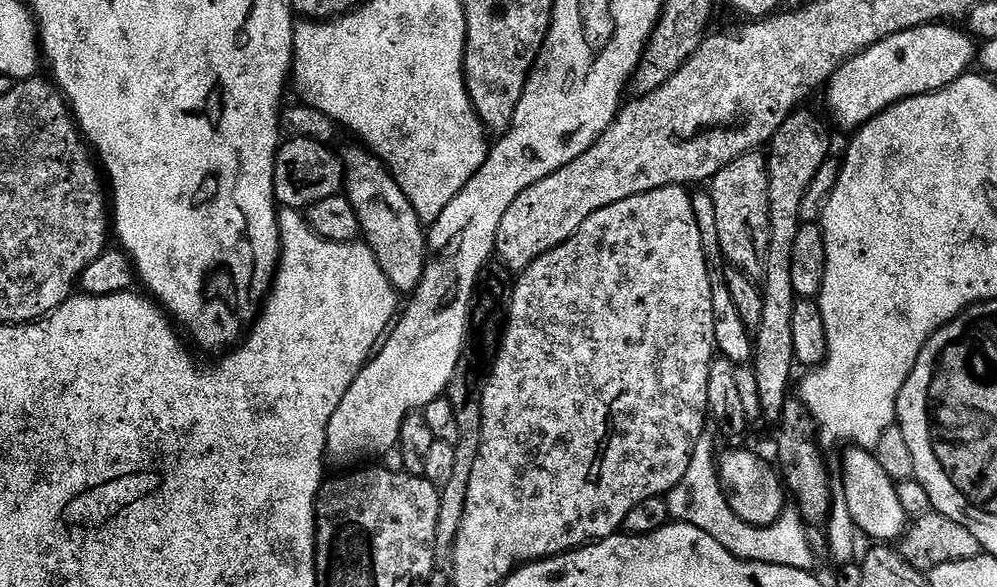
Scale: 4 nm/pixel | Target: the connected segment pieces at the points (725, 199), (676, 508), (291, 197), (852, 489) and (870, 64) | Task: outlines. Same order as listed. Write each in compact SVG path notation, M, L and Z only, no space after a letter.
M763 151L747 152L730 166L712 177L710 191L714 198L714 211L718 217L718 242L724 252L725 261L753 278L763 277L766 254L770 250L770 178L768 177L768 157Z
M706 430L702 434L698 446L694 446L690 470L682 474L682 482L678 482L678 486L674 486L666 497L672 520L682 524L693 524L698 526L698 530L706 530L706 534L722 542L726 550L730 550L743 560L807 569L808 559L812 556L812 544L808 541L809 525L799 511L785 511L773 524L767 524L764 528L759 528L757 524L742 522L742 518L734 514L734 510L728 505L724 489L720 487L720 473L714 463L714 457L717 455L715 444L717 433L713 432Z
M296 136L292 140L285 139L276 153L276 198L283 207L307 210L314 202L322 198L341 195L344 187L344 161L331 151L329 145L320 140L311 140L305 136Z
M848 446L845 449L842 502L848 507L848 516L872 542L899 541L908 530L910 517L902 506L902 498L898 496L897 481L892 480L886 470L882 470L878 458L869 449L859 446Z
M933 22L919 24L917 28L907 28L890 38L878 41L857 56L851 56L843 66L832 75L826 85L828 92L828 108L832 116L844 128L855 130L861 124L872 120L880 112L902 100L909 100L911 96L924 96L928 92L937 92L950 86L958 77L965 75L968 68L978 56L978 44L963 27L951 28L948 22Z

